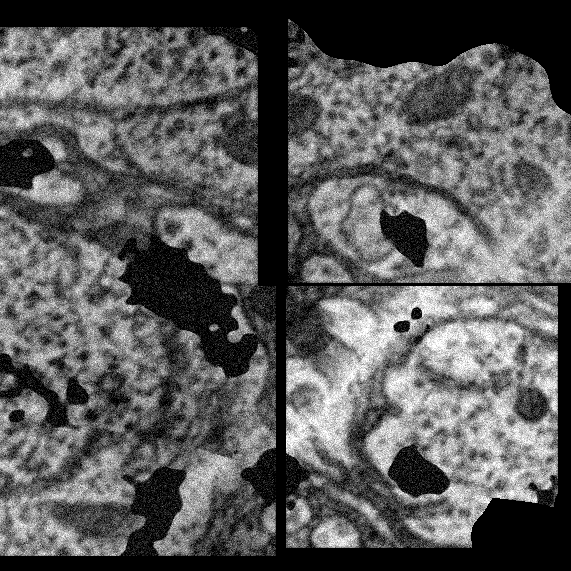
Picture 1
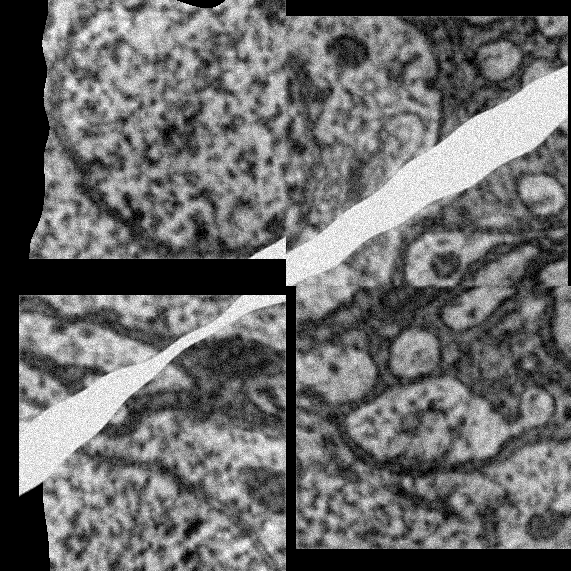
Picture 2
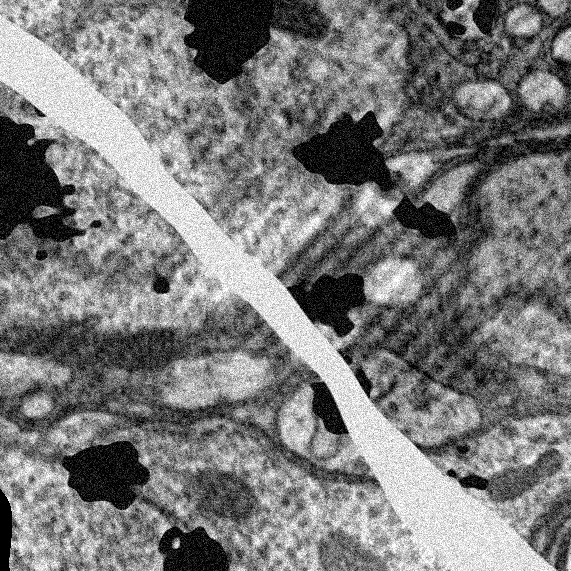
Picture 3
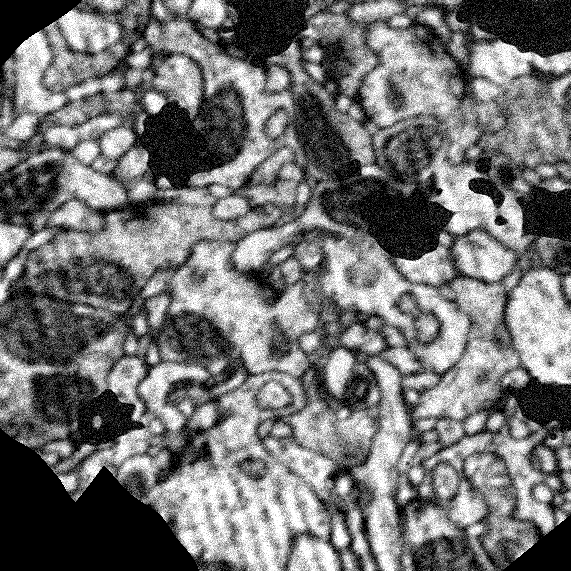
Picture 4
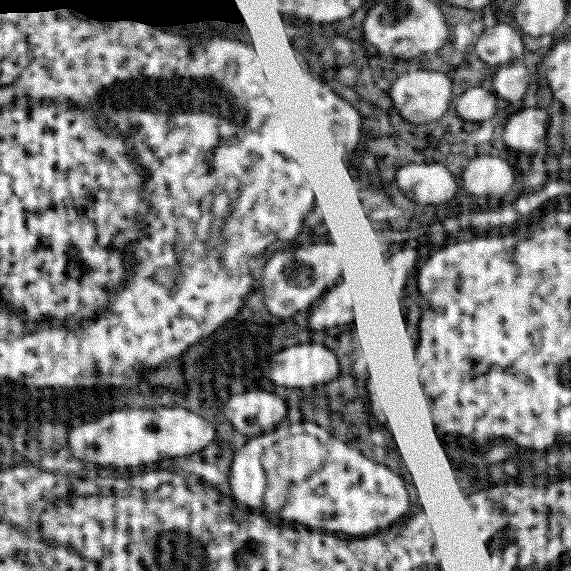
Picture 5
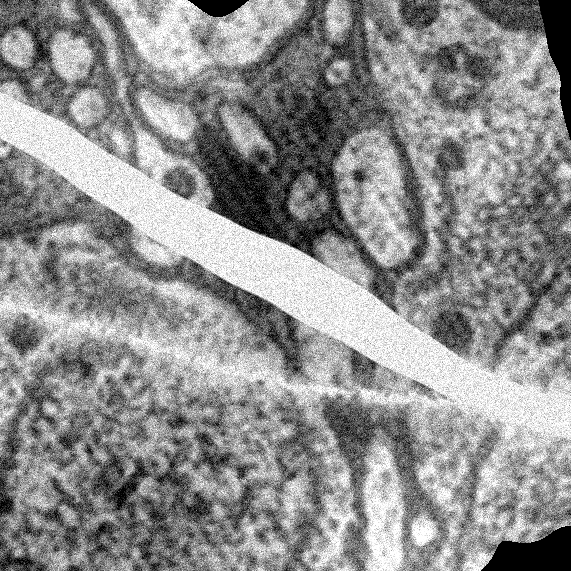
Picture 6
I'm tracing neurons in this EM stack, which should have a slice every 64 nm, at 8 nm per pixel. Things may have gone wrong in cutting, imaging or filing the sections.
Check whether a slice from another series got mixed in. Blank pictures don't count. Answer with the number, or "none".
4

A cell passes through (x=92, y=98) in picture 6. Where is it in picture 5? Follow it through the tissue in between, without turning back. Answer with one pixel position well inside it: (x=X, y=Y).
(x=425, y=183)

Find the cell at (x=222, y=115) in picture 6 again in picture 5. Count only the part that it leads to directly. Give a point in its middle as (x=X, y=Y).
(x=308, y=364)

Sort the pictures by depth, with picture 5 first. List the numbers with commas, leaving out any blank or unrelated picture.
5, 3, 1, 2, 6

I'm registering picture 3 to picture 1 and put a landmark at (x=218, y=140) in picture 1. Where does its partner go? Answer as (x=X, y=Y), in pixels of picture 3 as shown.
(x=187, y=480)

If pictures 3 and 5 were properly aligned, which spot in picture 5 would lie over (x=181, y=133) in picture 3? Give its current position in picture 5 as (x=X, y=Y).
(x=90, y=221)

